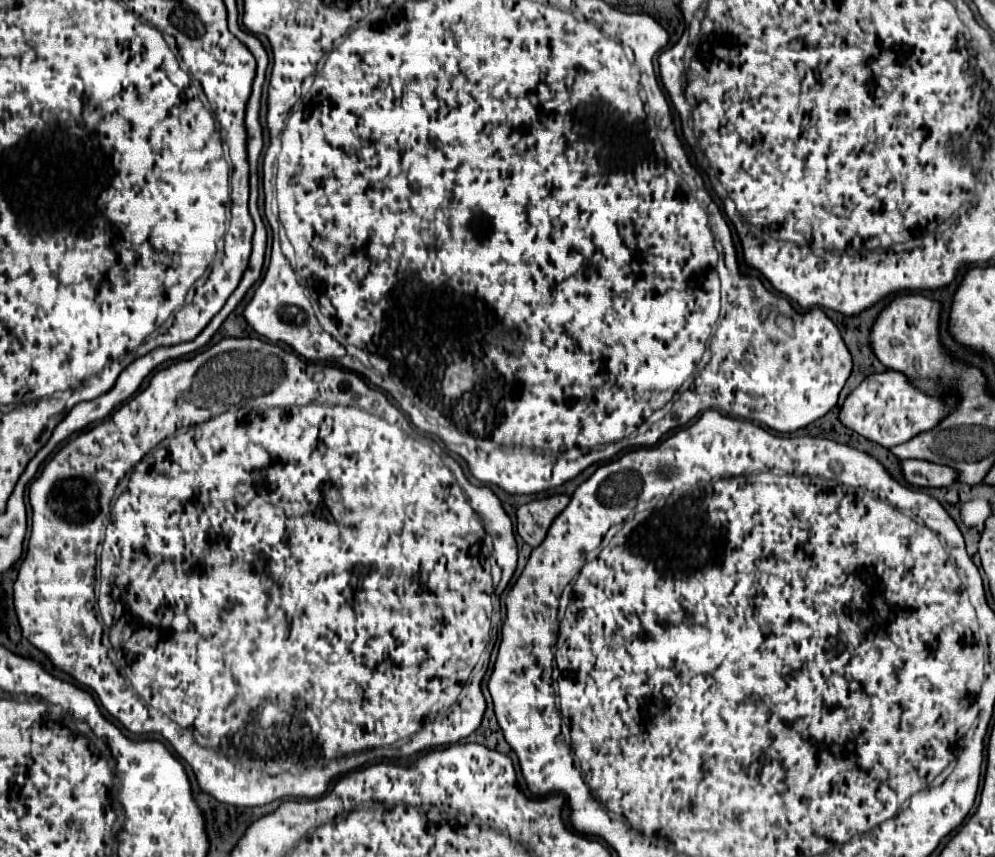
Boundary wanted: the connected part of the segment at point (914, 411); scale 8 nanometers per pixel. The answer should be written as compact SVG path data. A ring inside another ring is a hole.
M881 372L881 374L869 374L843 402L843 408L839 412L839 422L857 432L859 436L881 444L885 448L903 444L917 436L919 432L925 432L941 422L943 416L947 416L947 410L951 410L955 402L949 402L947 398L931 398L923 392L919 392L901 372Z

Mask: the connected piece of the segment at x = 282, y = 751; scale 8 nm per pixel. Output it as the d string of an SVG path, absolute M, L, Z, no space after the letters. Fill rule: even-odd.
M225 338L225 340L221 340L221 342L219 342L219 344L215 344L215 346L211 346L211 348L207 348L207 350L203 350L203 352L199 352L199 354L197 354L197 356L193 356L193 358L189 358L189 360L181 360L181 362L175 362L175 364L171 364L171 366L169 366L169 368L163 368L163 370L159 370L159 372L157 372L157 374L155 374L155 376L153 376L153 378L151 378L151 382L149 382L149 386L147 386L147 388L145 388L145 390L141 390L141 392L139 392L139 394L135 394L135 396L133 396L133 398L129 398L129 400L127 400L127 402L125 402L125 404L123 404L123 406L121 406L121 408L117 408L117 410L115 410L115 412L113 412L113 414L111 414L111 416L109 416L109 418L107 418L107 420L103 420L103 422L101 422L101 424L97 424L97 426L93 426L93 428L91 428L91 430L87 430L87 432L81 432L81 434L79 434L79 436L75 436L75 438L71 438L71 440L69 440L69 442L67 442L67 444L65 444L65 446L63 446L63 448L61 448L61 450L59 450L59 452L57 452L57 454L55 454L55 456L53 456L53 458L51 458L51 460L49 460L49 462L47 462L47 466L45 466L45 468L43 468L43 472L41 472L41 474L39 474L39 478L35 478L35 482L33 482L33 484L31 484L31 488L29 488L29 502L31 502L31 510L33 510L33 516L31 516L31 536L29 536L29 548L27 548L27 554L25 554L25 560L23 560L23 562L21 562L21 566L19 566L19 572L17 572L17 580L15 580L15 610L17 610L17 618L19 618L19 624L21 624L21 630L23 630L23 636L25 636L25 638L27 638L27 640L29 640L29 642L31 642L31 644L33 644L33 646L35 646L35 648L37 648L37 650L41 650L41 652L43 652L43 654L45 654L45 656L47 656L47 658L49 658L49 660L51 660L51 662L53 662L53 666L55 666L55 668L59 668L59 670L63 670L63 672L65 672L65 674L69 674L69 676L71 676L71 678L75 678L75 680L77 680L77 682L79 682L79 684L81 684L81 686L87 686L87 688L91 688L91 690L93 690L93 692L95 692L95 694L97 694L97 698L99 698L99 702L101 702L101 704L103 704L103 708L105 708L105 710L107 710L107 712L109 712L109 714L111 714L111 716L113 716L113 718L117 718L117 720L119 720L119 722L121 722L121 724L123 724L123 726L125 726L125 728L127 728L127 730L129 730L129 732L131 732L131 734L137 734L137 736L141 736L141 734L161 734L161 736L163 736L163 738L165 738L165 740L167 740L167 742L169 742L169 744L171 744L171 746L173 746L173 748L175 748L175 752L177 752L177 754L179 754L179 756L181 756L181 758L183 758L183 760L185 760L185 762L187 762L187 764L189 764L189 766L191 766L191 768L193 768L193 772L195 772L195 778L197 778L197 784L199 784L199 788L201 788L201 790L203 790L203 792L207 792L207 794L209 794L209 796L213 796L213 798L215 798L215 800L219 800L219 802L223 802L223 804L233 804L233 806L243 806L243 808L253 808L253 806L263 806L263 804L269 804L269 802L273 802L273 800L281 800L281 798L317 798L317 796L321 796L321 794L323 794L323 792L325 792L325 790L327 790L327 786L329 786L329 782L331 782L331 780L333 780L333 778L337 778L337 776L333 776L333 774L347 774L347 772L351 772L351 770L355 770L355 768L361 768L361 766L363 766L363 764L367 764L367 762L373 762L373 760L345 760L345 758L347 758L347 756L351 756L351 754L357 754L357 752L375 752L375 748L387 748L387 754L389 754L389 756L387 756L387 758L407 758L407 756L415 756L415 754L419 754L419 752L425 752L425 750L427 750L427 748L435 748L435 746L447 746L447 744L455 744L455 742L459 742L459 740L463 740L463 738L467 738L467 736L469 736L469 734L471 734L471 732L475 732L475 730L477 730L477 728L479 728L479 724L481 724L481 720L483 720L483 714L485 714L485 698L483 698L483 694L481 694L481 688L479 688L479 684L481 684L481 678L483 678L483 674L481 674L481 676L479 676L479 674L475 674L475 676L471 676L471 674L473 674L473 668L475 668L475 664L479 664L479 662L477 662L477 660L479 660L479 656L481 656L481 654L483 654L483 650L485 650L485 646L487 646L487 642L489 642L489 640L491 640L491 630L489 630L489 626L491 626L491 612L493 612L493 608L491 608L491 594L493 594L493 580L491 580L491 568L489 568L489 558L487 558L487 556L489 556L489 554L485 554L485 550L483 550L483 546L485 546L485 538L487 538L487 534L489 534L489 536L491 536L491 538L493 538L493 550L491 550L491 554L493 554L493 556L495 556L495 560L497 560L497 564L499 564L499 568L501 568L501 572L502 572L502 576L501 576L501 581L500 581L500 583L499 583L499 585L498 585L498 588L497 588L497 590L495 590L495 594L496 594L496 595L497 595L497 596L500 596L500 595L501 595L501 594L502 594L502 593L503 593L503 592L504 592L504 590L505 590L505 589L506 589L506 587L507 587L507 586L508 586L508 584L509 584L509 582L510 582L510 580L511 580L511 576L513 576L513 572L515 572L515 568L517 568L517 544L515 544L515 536L513 536L513 530L511 530L511 520L509 520L509 516L507 516L507 514L505 514L505 510L503 510L503 508L501 508L501 502L499 502L499 498L497 498L497 496L495 496L495 494L493 494L493 492L491 492L491 490L489 490L489 488L485 488L485 486L473 486L473 484L469 484L469 480L467 480L467 478L465 478L465 476L463 476L463 472L461 472L461 468L459 468L459 466L457 466L457 464L458 464L458 463L457 463L457 461L456 461L456 460L455 460L455 459L453 459L453 458L452 458L452 457L451 457L451 456L450 456L450 455L449 455L449 454L447 454L447 453L446 453L446 452L445 452L445 453L442 453L442 452L444 452L444 451L443 451L443 450L441 450L441 449L439 449L439 448L437 448L437 444L435 444L435 442L433 442L433 440L431 440L431 438L427 438L427 436L421 436L421 434L419 434L419 432L417 432L417 430L413 430L413 428L411 428L411 426L409 426L409 422L407 422L407 418L405 418L405 416L403 416L403 414L401 414L401 412L399 412L399 410L397 410L397 408L395 408L395 406L393 406L393 404L392 404L392 403L391 403L391 402L390 402L390 401L389 401L389 399L388 399L388 398L387 398L387 395L386 395L386 394L385 394L385 393L384 393L384 392L383 392L383 391L382 391L382 390L380 390L380 389L372 389L372 388L370 388L370 387L368 387L368 386L367 386L367 384L366 384L366 382L361 382L361 380L359 380L359 378L357 378L357 376L355 376L355 374L353 374L353 372L343 372L343 370L341 370L341 368L337 368L337 366L325 366L325 364L313 364L313 362L307 362L307 360L301 360L301 358L297 358L297 356L295 356L295 354L293 354L293 352L287 352L287 350L283 350L283 348L279 348L279 346L277 346L277 344L271 344L271 342L263 342L263 340L259 340L259 338ZM169 436L175 436L175 437L174 437L174 438L172 438L172 439L171 439L171 440L170 440L170 445L169 445L169 446L167 446L167 448L166 448L166 447L165 447L165 448L164 448L164 447L160 447L160 446L159 446L159 448L158 448L158 447L157 447L157 448L155 448L155 446L157 446L157 444L159 444L159 442L163 442L163 440L165 440L165 438L169 438ZM121 480L123 480L123 490L119 490L119 492L117 492L117 494L115 494L115 488L117 488L117 484L119 484L119 482L121 482ZM175 500L183 500L183 504L179 504L179 508L175 508ZM167 508L175 508L175 512L171 512L171 520L167 520L167 528L165 528L165 522L163 522L163 524L161 524L161 522L155 522L155 520L159 520L159 514L161 514L161 512L167 512ZM99 544L101 544L101 556L99 556L99 570L101 570L101 588L99 588L99 596L97 596L97 600L95 600L95 590L93 590L93 588L95 588L95 582L96 582L96 578L97 578L97 575L96 575L96 574L97 574L97 573L96 573L96 569L97 569L97 563L98 563L98 554L97 554L97 550L99 550ZM97 604L99 604L99 612L101 612L101 616L103 616L103 622L105 622L105 624L107 624L107 626L109 626L109 628L111 628L111 634L109 634L109 640L111 640L111 644L115 644L115 646L119 646L119 644L131 644L131 650L129 650L129 652L125 652L125 648L121 648L121 646L119 646L119 648L117 648L117 650L119 650L119 652L117 652L117 656L119 656L119 662L121 662L121 666L123 666L123 660L131 660L131 654L133 654L133 666L135 666L135 662L137 662L137 660L143 660L143 664L145 664L145 666L147 666L147 668L145 668L145 678L143 678L143 680L139 680L139 678L133 678L133 686L131 686L131 662L129 662L129 666L127 666L127 668L125 668L125 670L123 670L123 672L125 672L125 674L121 674L121 672L115 672L115 664L113 664L113 662L111 662L111 660L110 660L110 659L109 659L109 656L108 656L108 648L107 648L107 647L106 647L106 646L104 646L104 645L103 645L103 644L101 644L101 624L99 624L99 620L97 620ZM147 618L149 618L149 628L153 628L153 644L147 644ZM153 684L157 684L157 686L159 686L159 688L165 688L165 690L167 690L167 694L169 694L169 696L167 696L167 700L161 700L161 698L159 698L159 696L153 696L153 690L151 690L151 688L153 688Z

